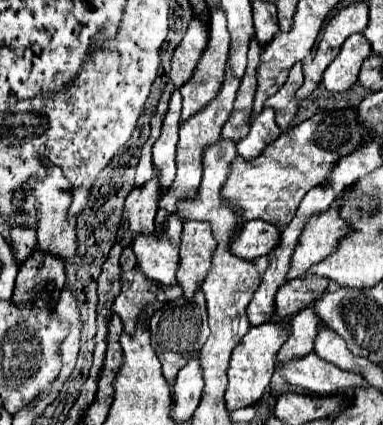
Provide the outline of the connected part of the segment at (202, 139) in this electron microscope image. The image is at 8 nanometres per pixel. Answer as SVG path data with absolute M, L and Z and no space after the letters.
M227 68L227 76L225 82L219 90L219 98L215 98L215 102L211 102L211 106L207 106L207 110L203 110L203 114L195 114L195 118L189 118L187 122L181 124L179 128L179 144L177 144L177 176L171 184L171 190L167 190L167 194L163 194L163 198L159 200L159 208L157 208L157 216L155 216L155 234L163 232L163 224L167 222L167 218L171 214L177 212L177 202L179 200L189 200L195 198L195 194L199 192L201 186L201 174L203 174L203 152L207 146L215 144L221 136L221 128L227 122L231 108L233 108L233 100L239 88L239 80L235 76L231 76L229 68Z

